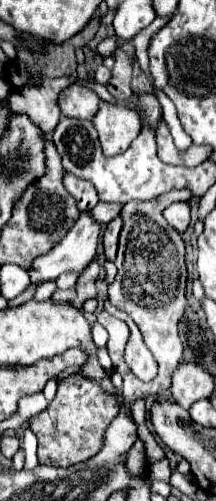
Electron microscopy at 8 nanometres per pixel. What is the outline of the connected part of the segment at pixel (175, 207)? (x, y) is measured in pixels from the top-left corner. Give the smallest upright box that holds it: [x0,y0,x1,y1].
[163,202,191,234]

